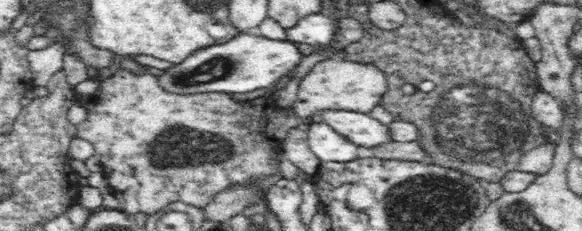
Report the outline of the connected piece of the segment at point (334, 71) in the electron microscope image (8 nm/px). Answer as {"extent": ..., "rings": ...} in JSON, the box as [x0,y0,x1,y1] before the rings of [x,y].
{"extent":[294,58,390,118],"rings":[[[329,58],[313,66],[311,72],[301,80],[297,100],[294,101],[294,112],[301,118],[318,116],[325,110],[345,110],[370,114],[371,108],[390,90],[385,74],[371,64],[347,61],[346,58]]]}

